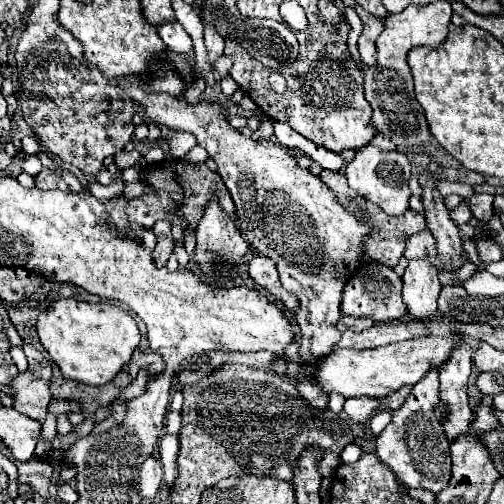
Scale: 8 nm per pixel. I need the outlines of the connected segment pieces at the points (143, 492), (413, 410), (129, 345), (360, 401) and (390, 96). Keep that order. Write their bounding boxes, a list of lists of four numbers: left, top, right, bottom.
[[140,454,164,500],[376,368,450,494],[36,298,140,386],[344,398,380,424],[364,2,452,150]]

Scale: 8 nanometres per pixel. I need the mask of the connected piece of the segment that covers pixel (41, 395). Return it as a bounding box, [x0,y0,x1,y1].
[10,370,52,422]

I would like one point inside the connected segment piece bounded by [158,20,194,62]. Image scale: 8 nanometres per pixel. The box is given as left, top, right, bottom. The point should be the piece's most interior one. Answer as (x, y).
(174, 36)

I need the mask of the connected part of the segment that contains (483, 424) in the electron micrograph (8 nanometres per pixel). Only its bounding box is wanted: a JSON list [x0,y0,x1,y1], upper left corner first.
[472,396,498,434]

